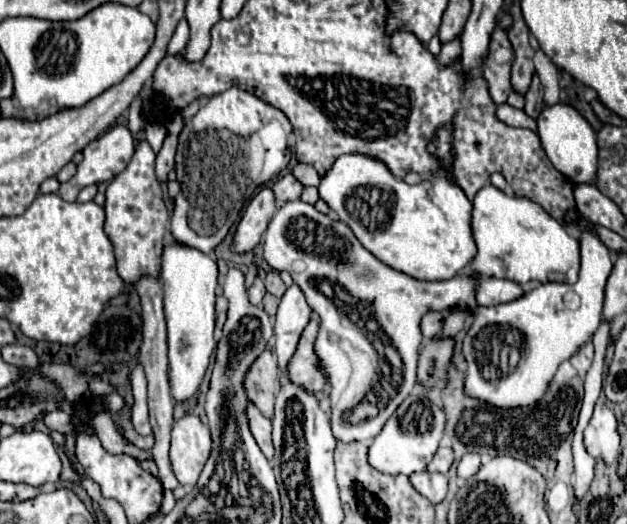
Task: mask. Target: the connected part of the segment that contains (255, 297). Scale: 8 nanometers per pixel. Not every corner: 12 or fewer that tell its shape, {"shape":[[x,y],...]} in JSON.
{"shape":[[257,277],[249,289],[249,301],[261,305],[265,285]]}

